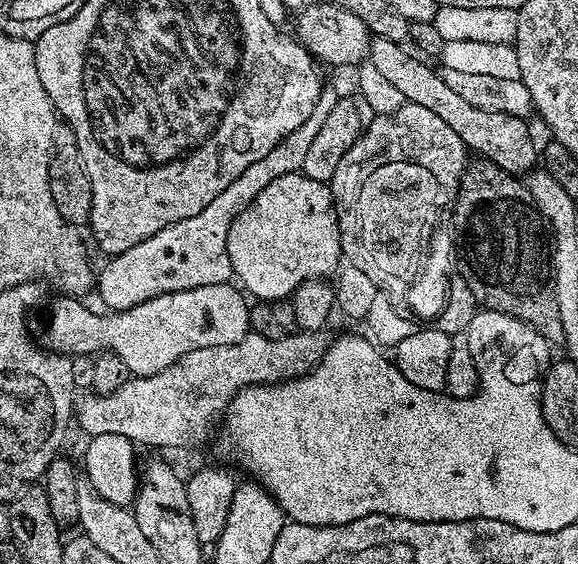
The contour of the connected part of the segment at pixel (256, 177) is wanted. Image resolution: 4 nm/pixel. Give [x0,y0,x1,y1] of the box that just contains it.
[95,86,338,312]

